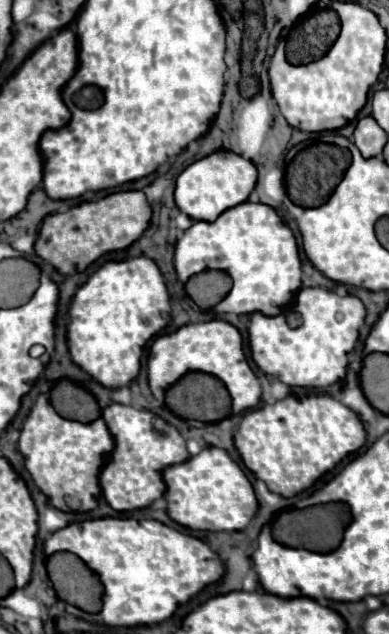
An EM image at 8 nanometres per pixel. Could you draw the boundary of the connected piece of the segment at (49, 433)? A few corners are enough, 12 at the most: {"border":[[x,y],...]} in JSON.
{"border":[[48,396],[18,439],[24,467],[60,511],[96,507],[114,439],[70,423]]}

